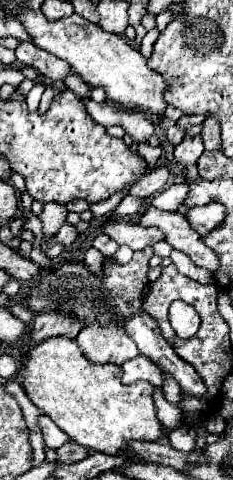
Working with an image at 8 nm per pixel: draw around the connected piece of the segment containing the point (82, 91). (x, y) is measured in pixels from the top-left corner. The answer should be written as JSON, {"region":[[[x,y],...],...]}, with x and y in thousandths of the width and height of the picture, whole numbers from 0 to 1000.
{"region":[[[309,152],[279,163],[279,175],[288,183],[322,194],[326,200],[343,204],[386,206],[382,177],[365,173],[339,158]]]}

